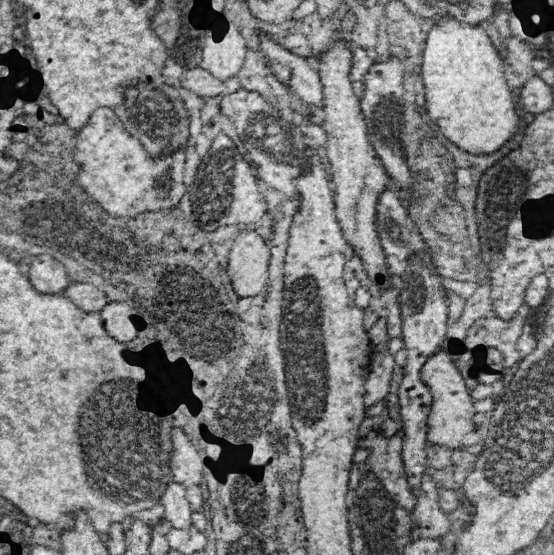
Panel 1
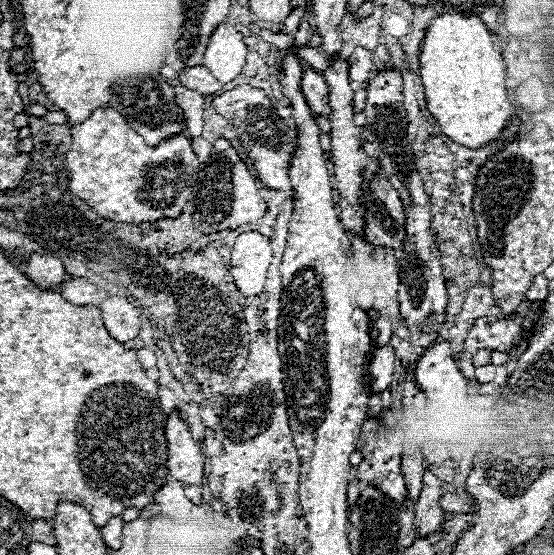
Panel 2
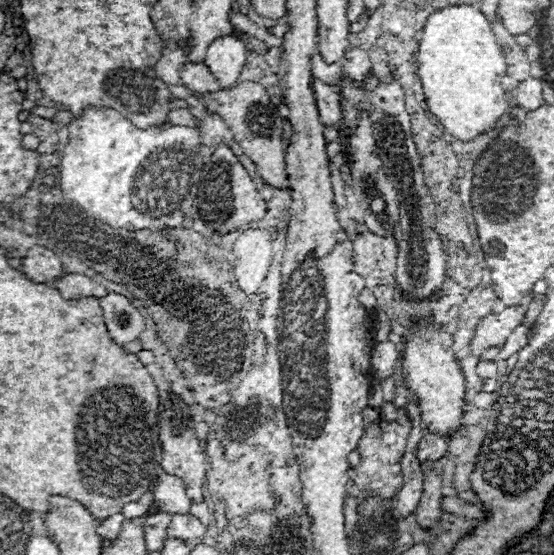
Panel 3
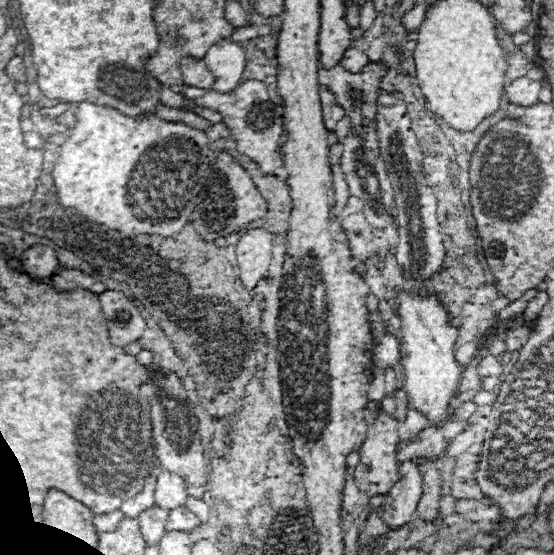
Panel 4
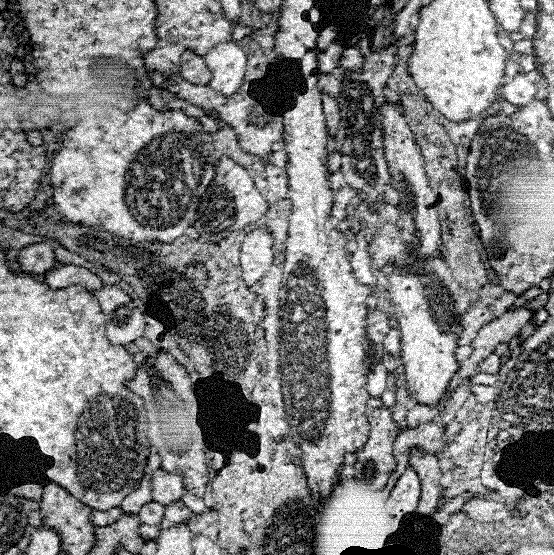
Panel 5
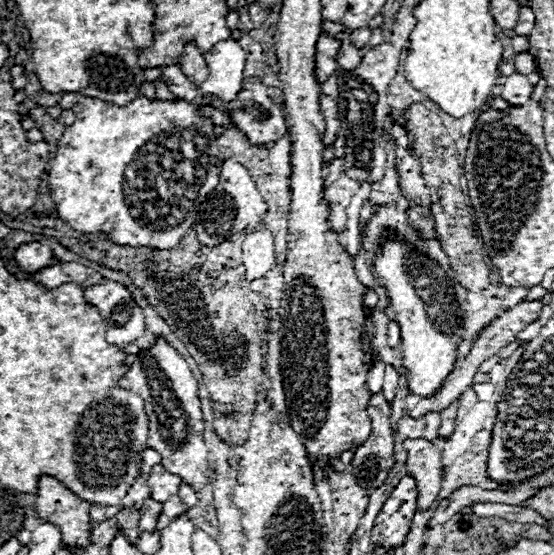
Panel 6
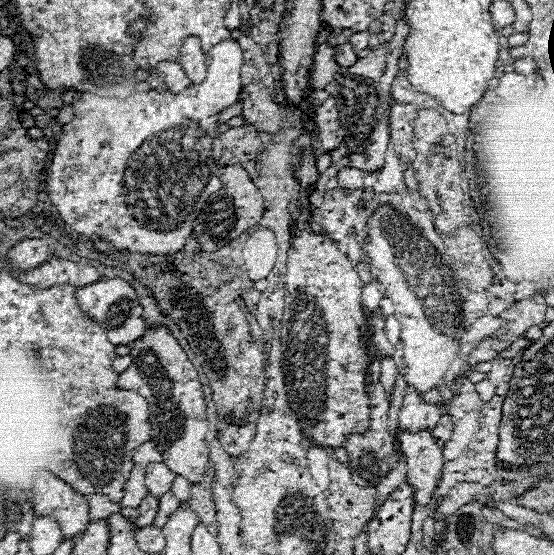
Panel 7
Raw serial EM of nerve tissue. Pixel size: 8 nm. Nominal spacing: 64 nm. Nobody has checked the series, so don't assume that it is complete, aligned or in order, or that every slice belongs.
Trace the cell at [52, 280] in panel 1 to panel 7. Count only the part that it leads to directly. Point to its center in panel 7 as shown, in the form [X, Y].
[28, 254]

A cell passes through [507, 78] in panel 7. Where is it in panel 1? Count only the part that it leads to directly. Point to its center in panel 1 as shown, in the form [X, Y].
[537, 97]

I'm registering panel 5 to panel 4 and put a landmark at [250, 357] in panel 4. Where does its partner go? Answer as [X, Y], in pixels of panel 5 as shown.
[250, 357]

